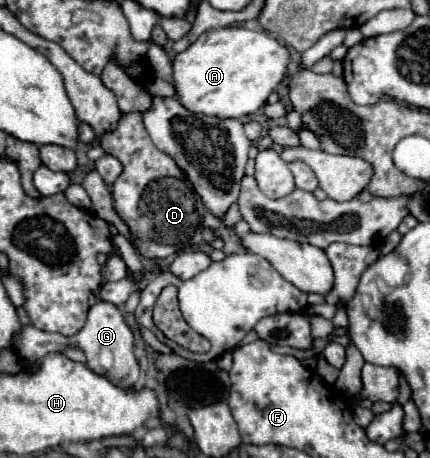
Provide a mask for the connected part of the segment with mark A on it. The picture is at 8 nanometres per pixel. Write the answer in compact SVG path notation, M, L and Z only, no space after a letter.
M223 27L203 33L191 47L173 59L177 99L191 113L219 119L239 119L259 111L287 73L289 51L265 31Z

